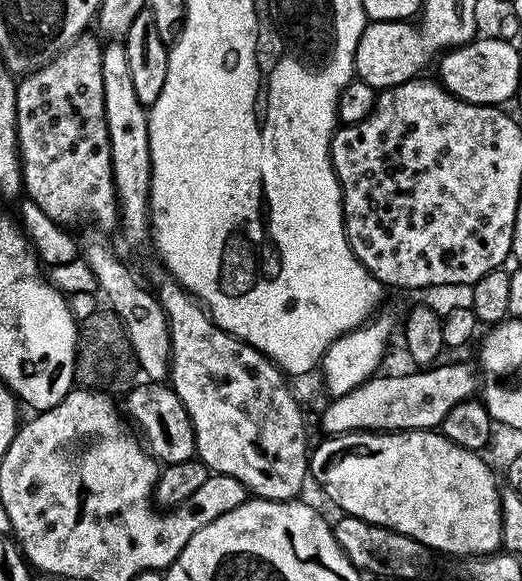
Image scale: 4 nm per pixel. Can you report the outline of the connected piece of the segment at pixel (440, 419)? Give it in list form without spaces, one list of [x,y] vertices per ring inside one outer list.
[[[445,364],[413,370],[406,376],[378,374],[364,380],[347,394],[334,396],[321,412],[322,433],[330,436],[348,432],[419,432],[441,426],[457,403],[474,399],[479,392],[479,372],[469,364]]]

